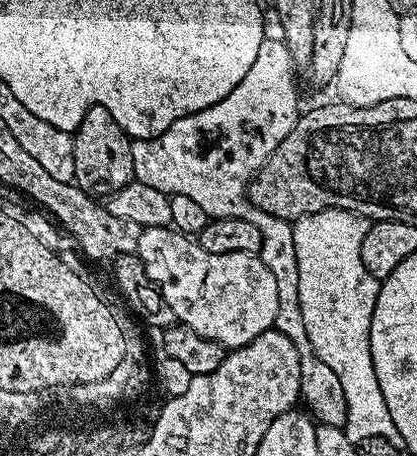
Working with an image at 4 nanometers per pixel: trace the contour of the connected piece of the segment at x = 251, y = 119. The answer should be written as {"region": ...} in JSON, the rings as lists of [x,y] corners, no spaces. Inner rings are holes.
{"region":[[[263,40],[257,49],[253,69],[223,99],[209,109],[201,109],[181,121],[173,121],[165,133],[152,139],[132,139],[134,182],[144,183],[152,189],[161,189],[166,195],[184,195],[197,201],[212,219],[241,217],[253,221],[261,229],[262,247],[257,254],[277,281],[279,308],[274,330],[285,333],[301,357],[301,385],[299,394],[306,408],[320,424],[342,427],[347,420],[345,393],[337,373],[315,355],[313,345],[305,333],[305,320],[297,293],[297,245],[293,245],[293,226],[286,219],[272,219],[254,207],[247,198],[251,179],[265,165],[267,158],[289,137],[293,125],[299,120],[301,106],[295,92],[295,75],[289,49],[283,40]]]}

